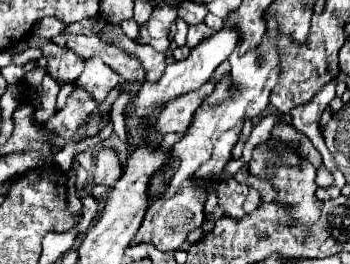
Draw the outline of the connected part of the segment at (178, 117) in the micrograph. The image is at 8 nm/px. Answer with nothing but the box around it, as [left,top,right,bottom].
[156,78,218,134]

